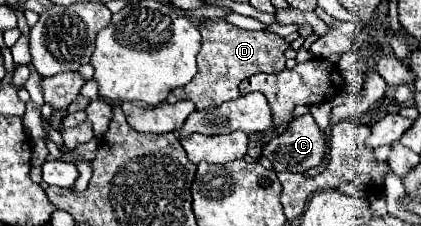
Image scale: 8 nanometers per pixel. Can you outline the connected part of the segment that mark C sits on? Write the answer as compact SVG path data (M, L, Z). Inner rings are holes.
M311 113L295 117L287 131L275 137L263 149L263 157L267 157L273 163L275 171L291 173L305 173L307 169L321 165L325 153L325 133L317 127Z

